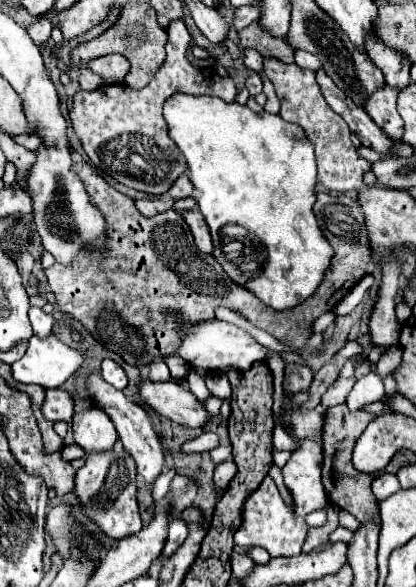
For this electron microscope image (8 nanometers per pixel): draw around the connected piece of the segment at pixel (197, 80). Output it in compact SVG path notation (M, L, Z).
M183 22L169 24L167 34L167 62L149 86L133 90L125 84L103 84L93 92L77 92L69 110L73 130L91 162L117 182L153 196L165 194L173 182L187 172L183 154L169 138L169 128L163 118L165 100L175 92L213 94L225 102L235 102L237 96L235 82L229 80L229 76L219 76L213 69L199 70L189 64L187 44L191 42L191 34Z

